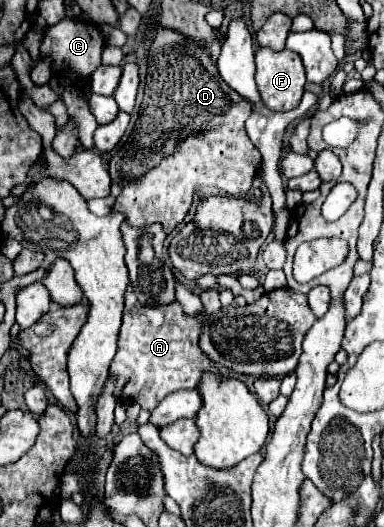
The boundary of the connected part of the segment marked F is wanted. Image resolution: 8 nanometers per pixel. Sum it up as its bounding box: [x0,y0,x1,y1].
[256,48,306,112]

